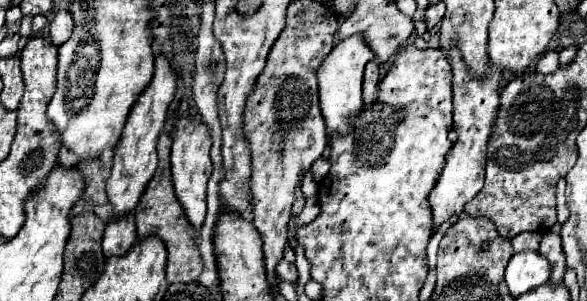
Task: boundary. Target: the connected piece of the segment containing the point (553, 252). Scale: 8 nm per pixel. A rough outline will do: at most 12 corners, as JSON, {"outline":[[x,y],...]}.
{"outline":[[543,233],[539,253],[551,265],[551,283],[561,285],[565,255],[557,233]]}

